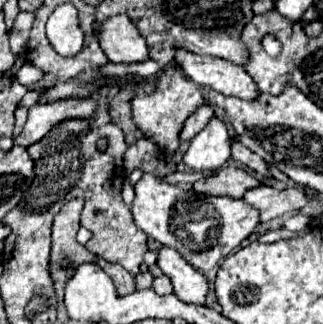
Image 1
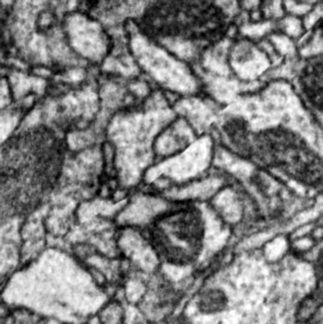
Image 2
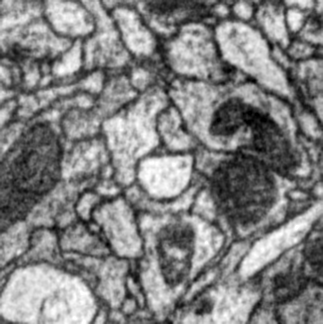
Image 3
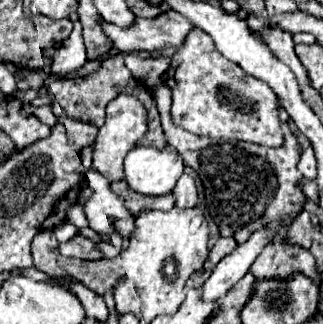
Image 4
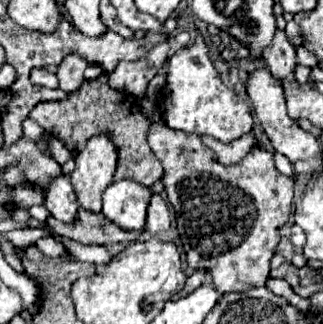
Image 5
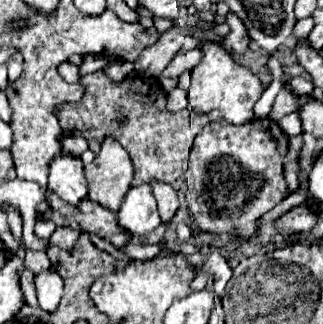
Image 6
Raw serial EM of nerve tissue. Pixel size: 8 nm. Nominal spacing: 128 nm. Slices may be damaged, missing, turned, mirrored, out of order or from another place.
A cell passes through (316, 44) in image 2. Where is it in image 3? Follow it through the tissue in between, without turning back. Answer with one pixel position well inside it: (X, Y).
(300, 51)

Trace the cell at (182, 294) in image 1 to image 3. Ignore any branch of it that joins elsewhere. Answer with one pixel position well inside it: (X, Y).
(117, 218)

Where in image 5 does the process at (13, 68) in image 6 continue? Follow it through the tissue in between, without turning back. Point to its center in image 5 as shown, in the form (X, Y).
(6, 74)

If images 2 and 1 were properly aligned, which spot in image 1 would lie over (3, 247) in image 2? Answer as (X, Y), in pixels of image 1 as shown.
(36, 248)

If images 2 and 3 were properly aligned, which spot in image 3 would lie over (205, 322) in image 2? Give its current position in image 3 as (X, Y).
(204, 323)

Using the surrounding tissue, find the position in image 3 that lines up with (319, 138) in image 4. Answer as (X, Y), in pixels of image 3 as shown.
(322, 148)

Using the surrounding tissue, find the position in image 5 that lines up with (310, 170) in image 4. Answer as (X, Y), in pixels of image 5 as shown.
(293, 203)

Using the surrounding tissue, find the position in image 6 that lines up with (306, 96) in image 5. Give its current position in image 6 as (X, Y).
(321, 64)

